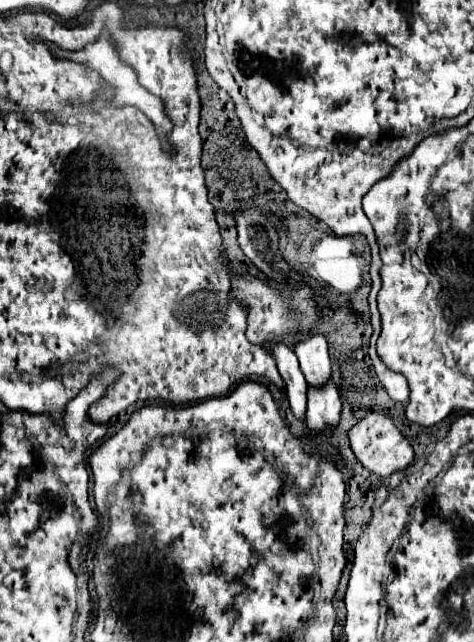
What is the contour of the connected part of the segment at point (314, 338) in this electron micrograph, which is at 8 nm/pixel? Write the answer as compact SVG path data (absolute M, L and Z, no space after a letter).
M321 334L305 336L293 350L299 358L301 372L309 386L321 388L331 378L331 360L327 352L327 340Z

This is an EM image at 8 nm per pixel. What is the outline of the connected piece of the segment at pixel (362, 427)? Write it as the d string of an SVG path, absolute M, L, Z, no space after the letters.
M369 414L359 424L349 430L349 444L357 460L375 476L387 478L397 470L405 470L413 460L413 448L407 438L397 430L389 416L383 414Z

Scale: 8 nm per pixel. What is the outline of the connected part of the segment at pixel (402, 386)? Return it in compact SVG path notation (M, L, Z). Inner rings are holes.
M371 340L371 346L369 346L369 356L371 356L371 362L373 362L375 374L381 380L381 386L385 388L385 392L391 396L391 400L407 402L409 400L409 384L407 384L407 380L401 374L395 374L393 370L387 370L385 364L381 364L381 358L375 352L373 340Z

